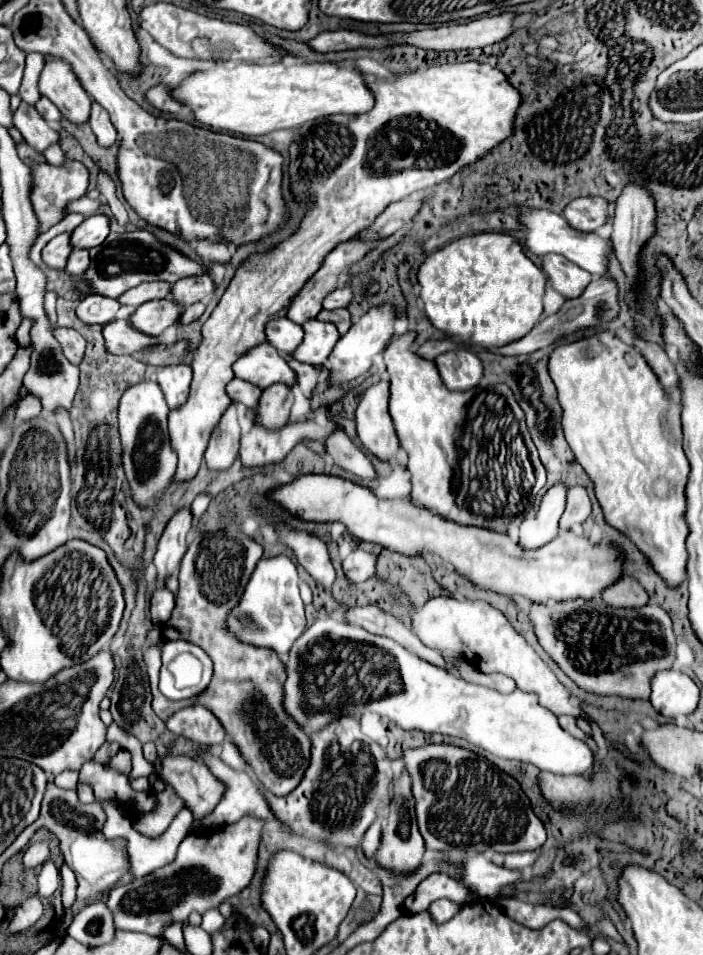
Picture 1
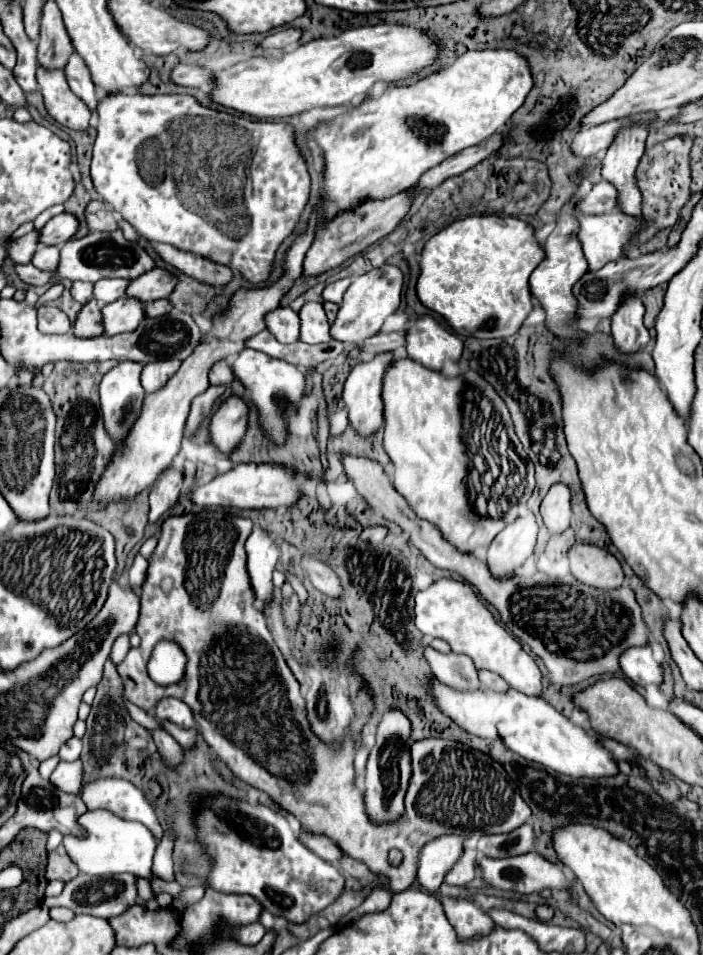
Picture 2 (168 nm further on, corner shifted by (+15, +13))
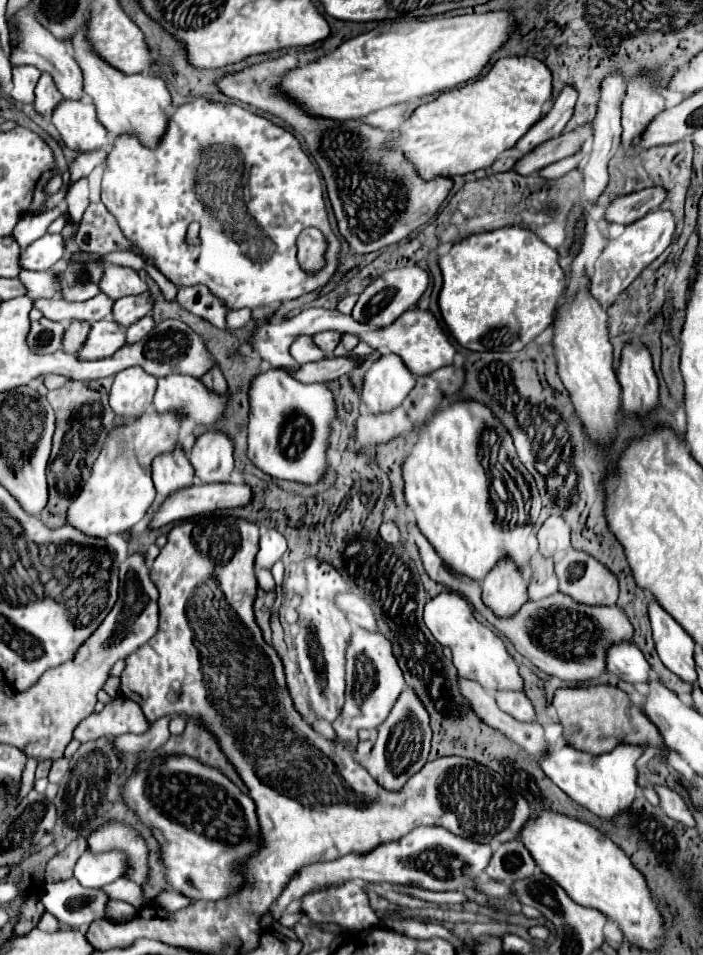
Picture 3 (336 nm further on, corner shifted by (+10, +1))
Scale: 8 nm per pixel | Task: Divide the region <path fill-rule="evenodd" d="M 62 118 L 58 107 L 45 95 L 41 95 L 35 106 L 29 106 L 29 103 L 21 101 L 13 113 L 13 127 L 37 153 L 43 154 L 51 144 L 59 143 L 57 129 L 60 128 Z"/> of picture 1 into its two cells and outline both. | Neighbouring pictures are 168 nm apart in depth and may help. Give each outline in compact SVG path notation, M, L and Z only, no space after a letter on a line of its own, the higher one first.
M41 95L38 102L35 104L36 110L44 117L45 121L47 121L53 128L58 129L60 128L60 120L63 118L62 113L58 110L58 107L49 101L45 95Z
M21 101L20 106L13 113L13 127L40 154L43 154L51 144L58 144L60 141L57 129L45 121L35 106L29 106L29 103L24 101Z

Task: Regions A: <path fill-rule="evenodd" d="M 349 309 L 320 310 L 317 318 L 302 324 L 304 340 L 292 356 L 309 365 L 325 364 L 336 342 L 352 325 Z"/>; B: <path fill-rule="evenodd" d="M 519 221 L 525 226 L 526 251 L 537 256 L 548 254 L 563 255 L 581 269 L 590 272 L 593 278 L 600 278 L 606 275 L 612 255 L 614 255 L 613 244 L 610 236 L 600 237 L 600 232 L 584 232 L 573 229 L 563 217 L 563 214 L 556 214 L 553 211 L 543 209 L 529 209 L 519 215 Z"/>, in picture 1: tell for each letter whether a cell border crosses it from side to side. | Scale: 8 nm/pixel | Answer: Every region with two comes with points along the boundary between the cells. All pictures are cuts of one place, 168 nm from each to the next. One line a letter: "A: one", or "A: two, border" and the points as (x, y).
A: two, border (316, 318), (331, 322), (341, 335)
B: one

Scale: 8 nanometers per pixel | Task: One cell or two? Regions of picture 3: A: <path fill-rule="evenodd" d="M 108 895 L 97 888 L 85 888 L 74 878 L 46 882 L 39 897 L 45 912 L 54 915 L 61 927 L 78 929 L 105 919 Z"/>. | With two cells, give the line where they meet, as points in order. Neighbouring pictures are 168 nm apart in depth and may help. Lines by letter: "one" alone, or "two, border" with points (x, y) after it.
A: one

